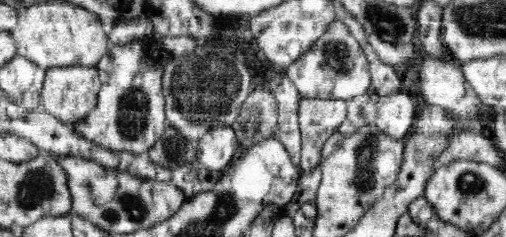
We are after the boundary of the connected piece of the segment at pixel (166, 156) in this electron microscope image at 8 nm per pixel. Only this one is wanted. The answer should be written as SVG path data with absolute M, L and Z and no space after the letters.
M166 119L166 130L161 139L149 150L149 158L154 164L162 168L168 168L174 172L178 166L188 166L190 162L198 162L197 147L199 139L190 142L178 130L171 126Z

